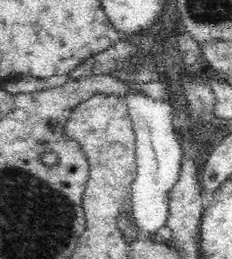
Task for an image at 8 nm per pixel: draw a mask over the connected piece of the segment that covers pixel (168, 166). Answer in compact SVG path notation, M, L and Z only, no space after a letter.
M128 84L129 95L126 97L129 117L133 121L136 138L137 173L130 188L131 217L139 231L154 234L166 227L169 212L169 193L178 181L183 152L179 141L179 132L172 126L173 108L168 102L154 100L144 96Z

